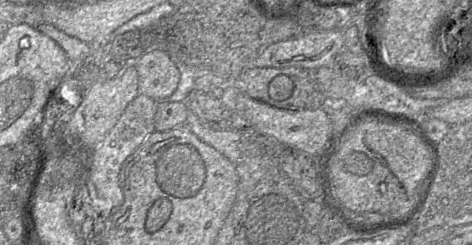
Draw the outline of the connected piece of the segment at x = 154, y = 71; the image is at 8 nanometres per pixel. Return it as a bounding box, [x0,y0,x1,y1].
[134,50,180,101]

